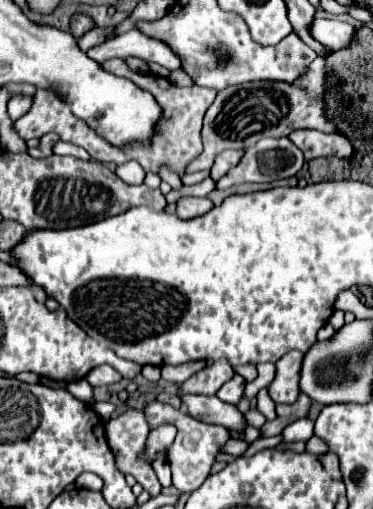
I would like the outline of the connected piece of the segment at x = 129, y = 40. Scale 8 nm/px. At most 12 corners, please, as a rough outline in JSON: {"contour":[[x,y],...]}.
{"contour":[[136,27],[102,45],[88,57],[104,63],[114,57],[138,57],[170,71],[180,57]]}

